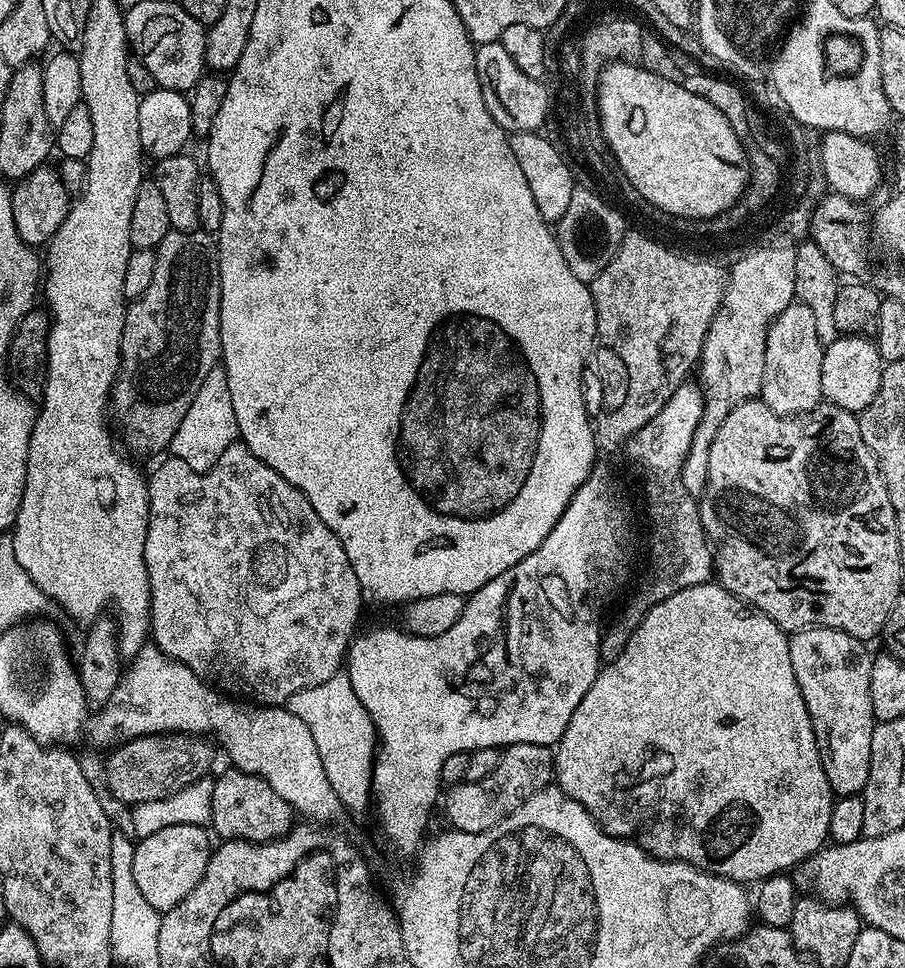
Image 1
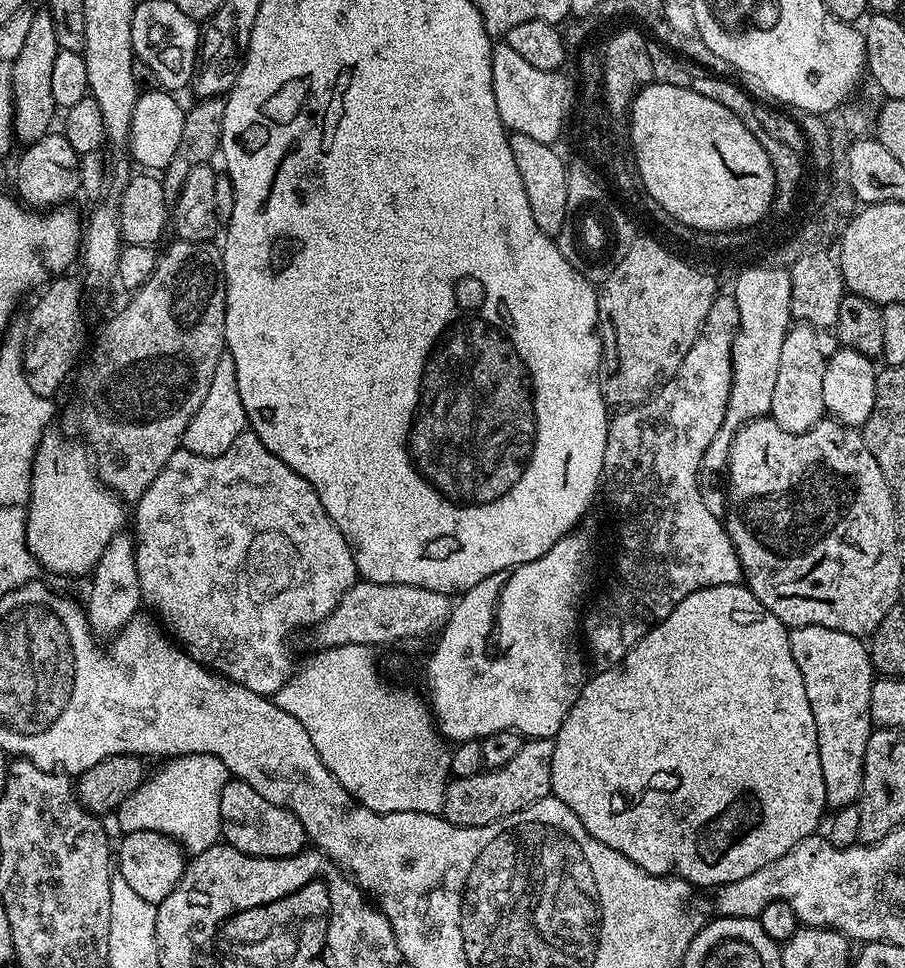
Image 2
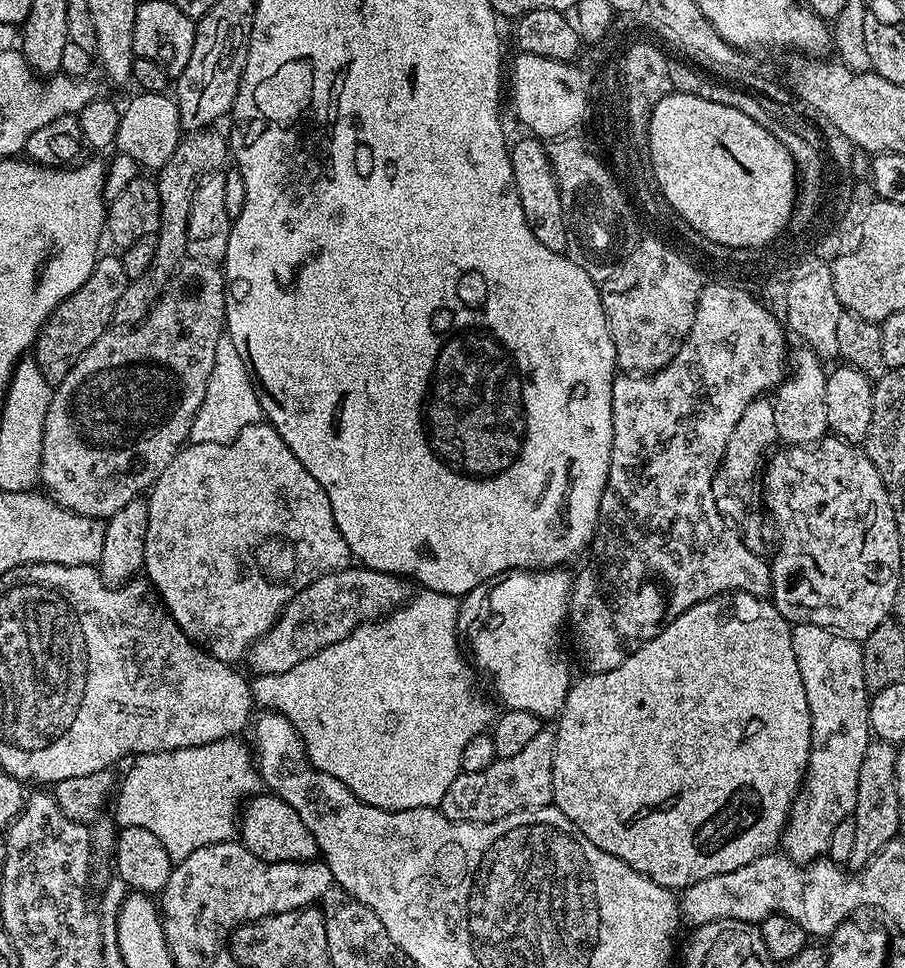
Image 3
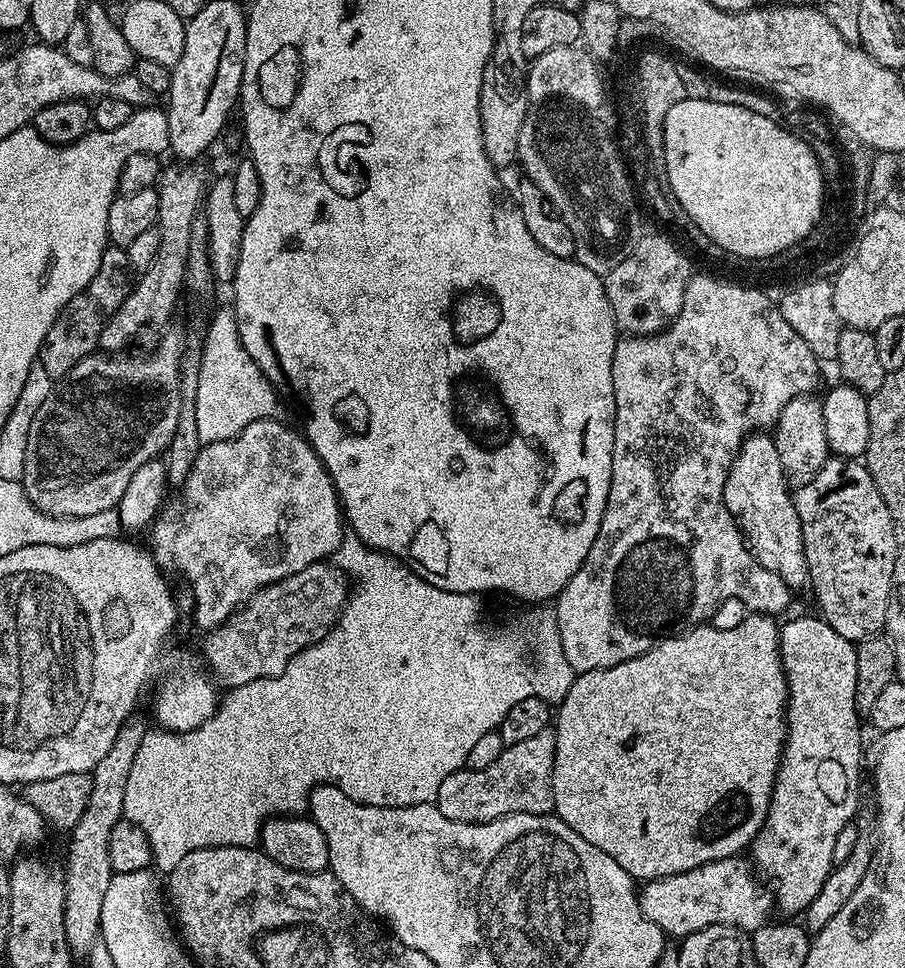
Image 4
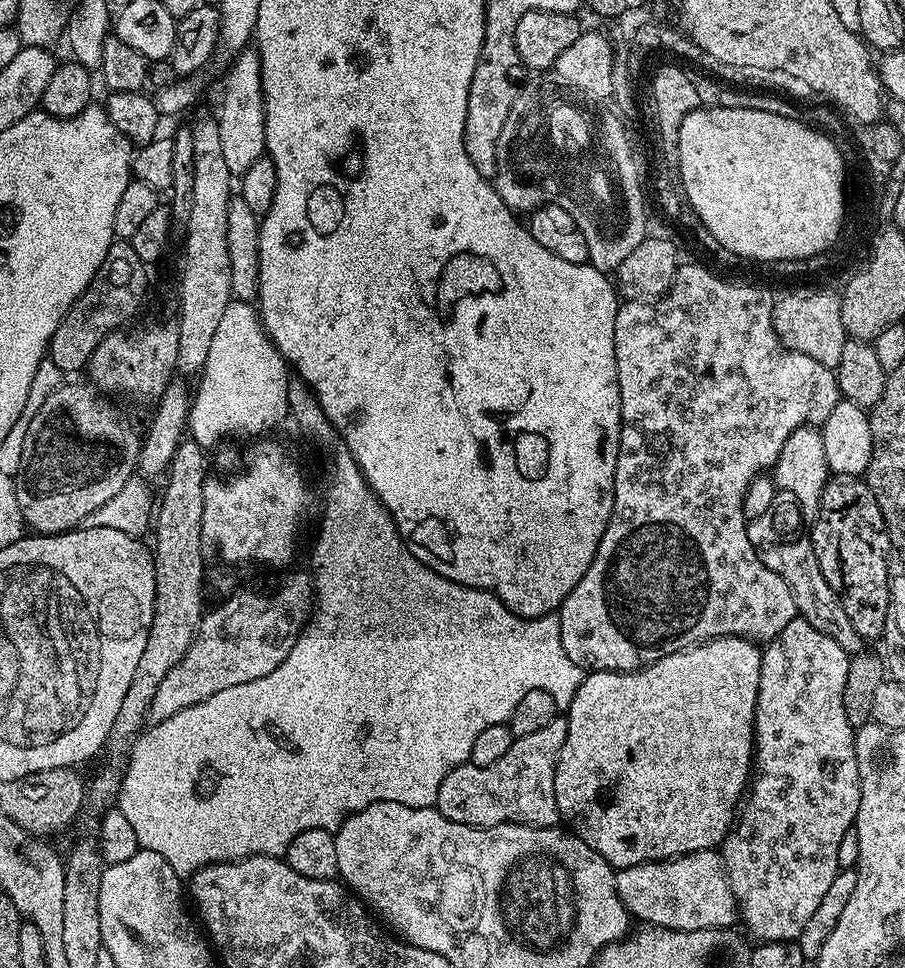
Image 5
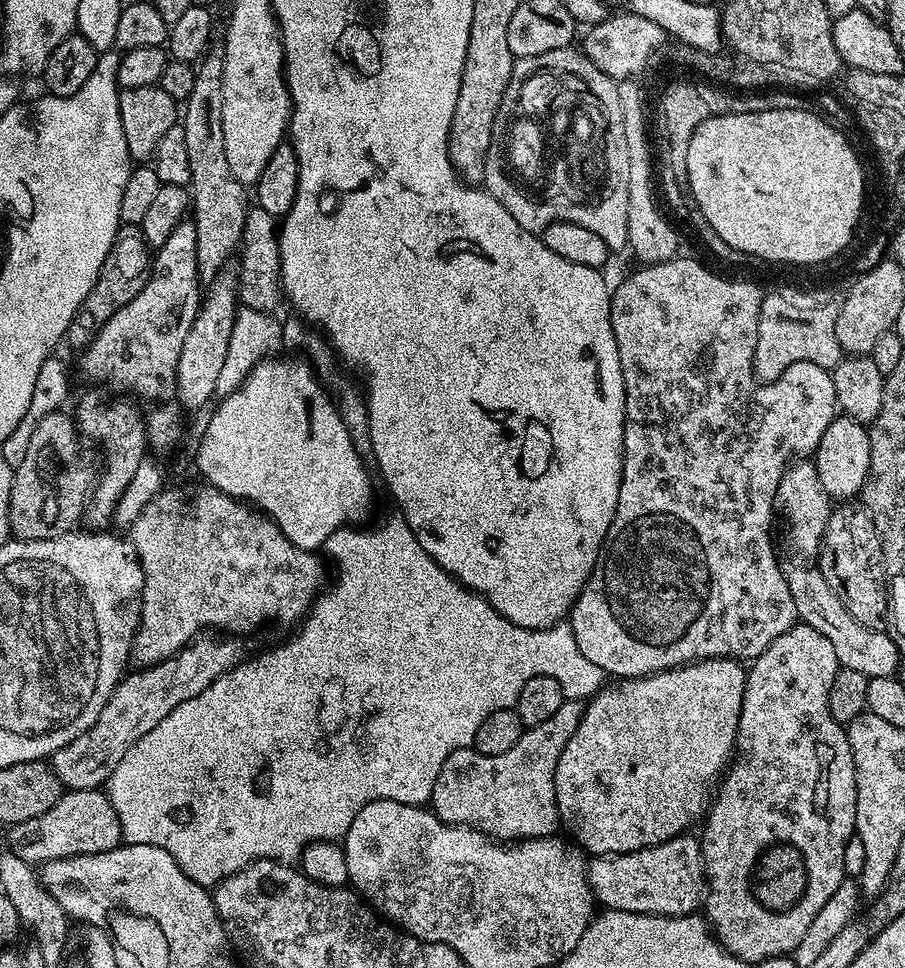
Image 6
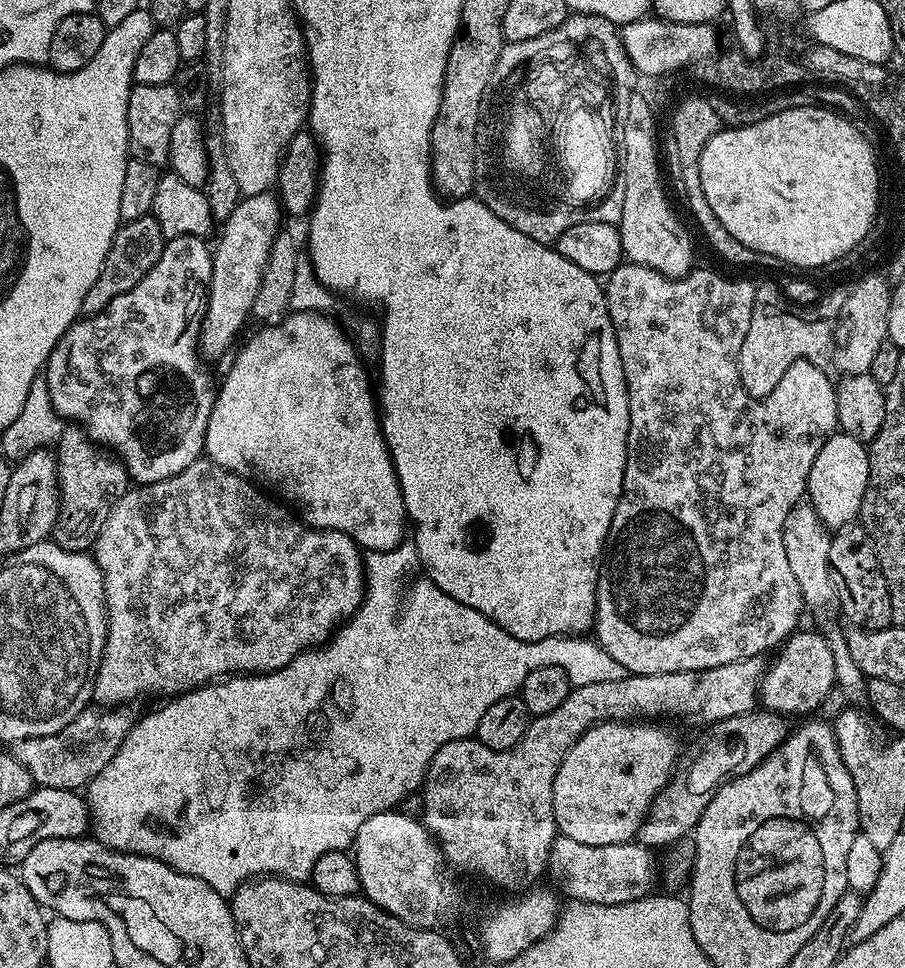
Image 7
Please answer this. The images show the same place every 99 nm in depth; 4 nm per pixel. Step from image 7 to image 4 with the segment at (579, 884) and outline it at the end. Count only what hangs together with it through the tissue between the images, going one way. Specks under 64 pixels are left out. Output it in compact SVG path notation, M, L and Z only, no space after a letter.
M731 856L718 862L706 862L706 866L686 870L686 874L647 881L638 892L642 914L669 937L683 938L715 924L732 924L751 934L769 923L770 914L774 912L773 893L764 892L755 875L747 859Z

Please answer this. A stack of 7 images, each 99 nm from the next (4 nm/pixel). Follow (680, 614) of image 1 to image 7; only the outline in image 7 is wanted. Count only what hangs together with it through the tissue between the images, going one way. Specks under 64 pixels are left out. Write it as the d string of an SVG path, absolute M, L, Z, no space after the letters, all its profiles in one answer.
M608 720L604 724L593 724L572 743L566 758L562 758L562 766L558 766L558 774L554 774L554 822L559 835L574 838L574 842L586 842L586 846L614 846L636 840L638 830L648 816L649 806L652 805L659 792L668 785L668 779L672 777L678 759L678 747L676 748L675 738L666 729L659 728L656 724L659 723Z

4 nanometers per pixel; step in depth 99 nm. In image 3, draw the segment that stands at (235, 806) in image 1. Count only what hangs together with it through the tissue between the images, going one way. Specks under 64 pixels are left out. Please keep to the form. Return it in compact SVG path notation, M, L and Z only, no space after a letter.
M257 794L243 805L238 816L238 840L246 850L250 850L250 854L254 854L254 858L262 858L271 864L306 864L320 855L318 842L314 842L314 834L306 830L302 818L298 818L298 810L271 794Z

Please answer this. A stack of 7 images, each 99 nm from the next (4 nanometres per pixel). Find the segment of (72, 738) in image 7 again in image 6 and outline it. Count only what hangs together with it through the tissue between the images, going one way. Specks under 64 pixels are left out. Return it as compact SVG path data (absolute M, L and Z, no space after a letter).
M201 634L170 659L160 660L157 664L149 664L139 670L132 670L136 672L129 671L112 691L112 696L106 702L106 706L102 706L102 714L98 714L94 726L90 726L90 730L78 734L78 738L74 738L74 742L62 746L62 750L58 750L50 757L52 769L61 785L68 790L74 788L86 790L107 785L110 774L114 774L118 762L122 762L122 758L126 758L126 750L130 750L130 746L134 746L134 742L138 742L138 738L150 734L150 730L154 730L154 726L158 726L158 722L162 722L162 718L166 718L166 714L170 714L170 710L174 710L174 706L186 702L186 698L194 698L194 694L202 694L202 690L206 690L206 686L210 686L210 682L222 678L222 674L226 674L230 669L237 668L246 656L243 646L236 641L239 639L224 638L228 640L219 640L216 636L219 635Z

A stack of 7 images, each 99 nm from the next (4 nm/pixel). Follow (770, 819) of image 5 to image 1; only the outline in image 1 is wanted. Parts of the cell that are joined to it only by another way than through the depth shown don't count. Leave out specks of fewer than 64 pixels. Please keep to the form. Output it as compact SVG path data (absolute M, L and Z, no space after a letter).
M803 628L800 632L791 633L788 645L790 662L794 662L794 678L798 678L806 710L812 719L812 728L816 731L816 745L833 793L837 797L863 793L866 778L870 774L870 738L878 723L870 706L873 653L868 652L869 645L837 628Z

